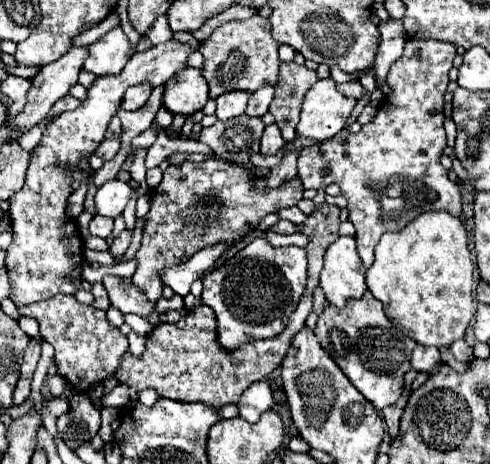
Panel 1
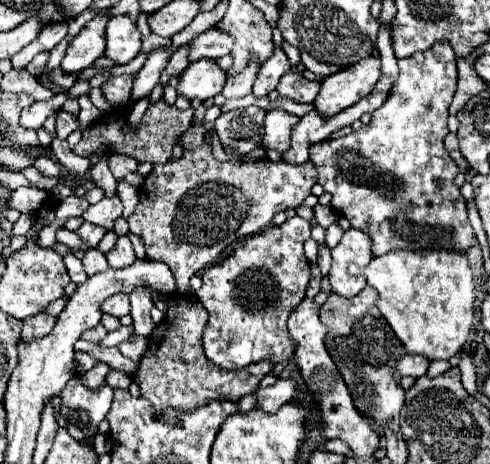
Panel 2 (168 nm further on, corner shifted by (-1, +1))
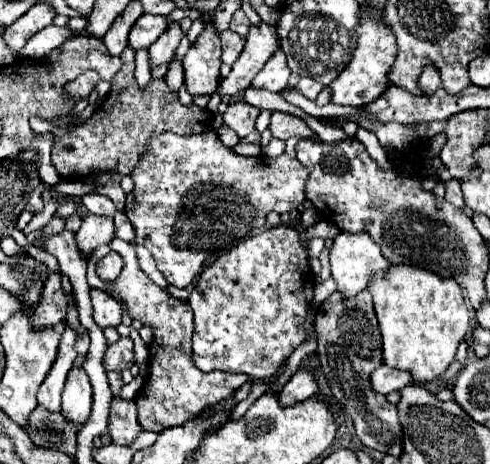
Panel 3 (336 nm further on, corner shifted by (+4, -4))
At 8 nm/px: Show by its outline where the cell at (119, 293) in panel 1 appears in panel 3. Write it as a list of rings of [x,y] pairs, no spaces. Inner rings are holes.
[[[91,289],[91,303],[93,303],[93,321],[101,327],[119,327],[121,325],[121,305],[111,299],[111,295],[107,295],[101,289]]]

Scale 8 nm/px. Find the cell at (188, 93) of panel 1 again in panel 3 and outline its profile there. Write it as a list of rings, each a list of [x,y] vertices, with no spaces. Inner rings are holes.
[[[201,13],[203,31],[197,37],[195,45],[189,47],[183,57],[185,85],[191,95],[215,93],[219,85],[219,67],[221,67],[221,47],[219,31],[213,27],[213,13]]]

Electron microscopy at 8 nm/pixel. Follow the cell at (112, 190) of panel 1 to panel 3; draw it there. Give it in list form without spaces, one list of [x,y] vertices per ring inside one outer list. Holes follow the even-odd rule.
[[[87,215],[81,223],[79,233],[75,233],[75,239],[79,239],[79,247],[83,247],[85,259],[89,259],[95,247],[103,243],[111,243],[113,233],[115,233],[113,219],[99,217],[99,215]]]

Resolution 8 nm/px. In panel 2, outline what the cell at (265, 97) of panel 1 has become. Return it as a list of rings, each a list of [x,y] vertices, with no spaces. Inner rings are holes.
[[[276,48],[272,58],[268,58],[266,64],[260,66],[260,72],[258,72],[258,78],[254,82],[254,96],[256,98],[264,98],[264,96],[270,96],[270,92],[276,90],[278,86],[278,80],[280,76],[290,70],[292,64],[288,60],[288,56],[284,54],[284,50]]]

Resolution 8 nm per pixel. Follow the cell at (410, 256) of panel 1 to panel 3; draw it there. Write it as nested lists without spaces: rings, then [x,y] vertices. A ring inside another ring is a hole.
[[[391,265],[383,275],[375,275],[367,289],[373,295],[375,313],[379,319],[383,363],[401,371],[409,371],[413,383],[429,383],[443,375],[455,359],[457,345],[465,339],[465,333],[469,329],[469,311],[465,307],[463,289],[459,287],[459,283],[455,279],[441,279],[439,275],[419,267]]]

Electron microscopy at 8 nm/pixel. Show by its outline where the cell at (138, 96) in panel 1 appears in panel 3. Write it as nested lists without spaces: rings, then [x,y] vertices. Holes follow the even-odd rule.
[[[171,23],[171,27],[167,27],[167,31],[149,47],[149,59],[151,65],[161,65],[161,63],[169,63],[175,49],[179,47],[179,41],[183,37],[181,25],[179,23]]]

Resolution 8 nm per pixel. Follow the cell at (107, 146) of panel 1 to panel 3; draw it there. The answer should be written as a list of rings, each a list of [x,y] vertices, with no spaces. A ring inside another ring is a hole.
[[[90,193],[84,195],[81,198],[81,203],[90,213],[96,215],[107,215],[107,217],[113,217],[113,215],[117,213],[113,201],[100,194]]]

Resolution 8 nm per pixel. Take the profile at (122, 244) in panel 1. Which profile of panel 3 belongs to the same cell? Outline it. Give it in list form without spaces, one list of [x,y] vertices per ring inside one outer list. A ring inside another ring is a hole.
[[[111,251],[109,255],[105,255],[105,257],[99,261],[99,265],[97,265],[97,275],[99,275],[99,279],[103,279],[103,281],[115,281],[115,279],[119,277],[121,269],[123,269],[123,259],[121,259],[115,251]]]

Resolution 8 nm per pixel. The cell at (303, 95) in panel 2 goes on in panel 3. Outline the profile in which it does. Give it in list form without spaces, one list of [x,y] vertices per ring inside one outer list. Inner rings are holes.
[[[301,77],[299,85],[295,87],[301,95],[305,95],[307,99],[317,99],[317,95],[321,93],[323,85],[321,83],[315,83],[315,79],[307,79],[307,77]]]

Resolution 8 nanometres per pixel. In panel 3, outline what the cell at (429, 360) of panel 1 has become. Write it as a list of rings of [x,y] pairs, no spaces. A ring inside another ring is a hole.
[[[381,365],[371,373],[371,389],[381,395],[387,395],[391,391],[401,391],[409,383],[411,375],[407,375],[407,371],[399,371],[387,365]]]

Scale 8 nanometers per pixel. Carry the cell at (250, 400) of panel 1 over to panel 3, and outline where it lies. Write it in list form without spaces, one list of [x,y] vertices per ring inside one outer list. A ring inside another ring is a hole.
[[[299,369],[283,387],[283,391],[279,393],[279,401],[283,407],[299,403],[303,399],[309,399],[311,395],[315,395],[319,389],[317,377],[311,369]]]

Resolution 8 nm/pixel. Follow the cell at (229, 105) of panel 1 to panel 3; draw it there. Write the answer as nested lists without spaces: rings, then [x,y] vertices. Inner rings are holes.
[[[261,21],[259,25],[251,25],[247,33],[247,45],[239,55],[237,63],[233,65],[231,73],[221,81],[219,93],[221,95],[243,93],[251,85],[251,79],[263,69],[263,65],[277,49],[279,39],[275,25],[265,21]]]

